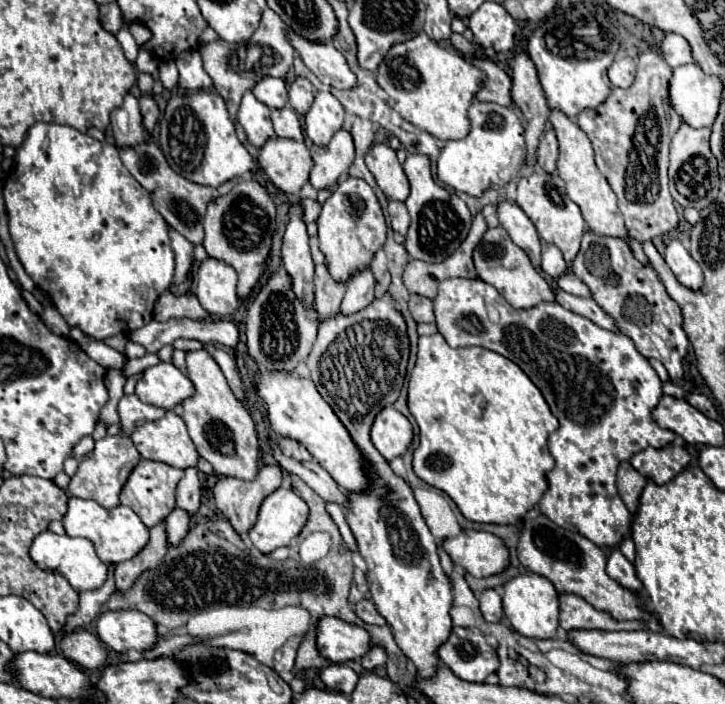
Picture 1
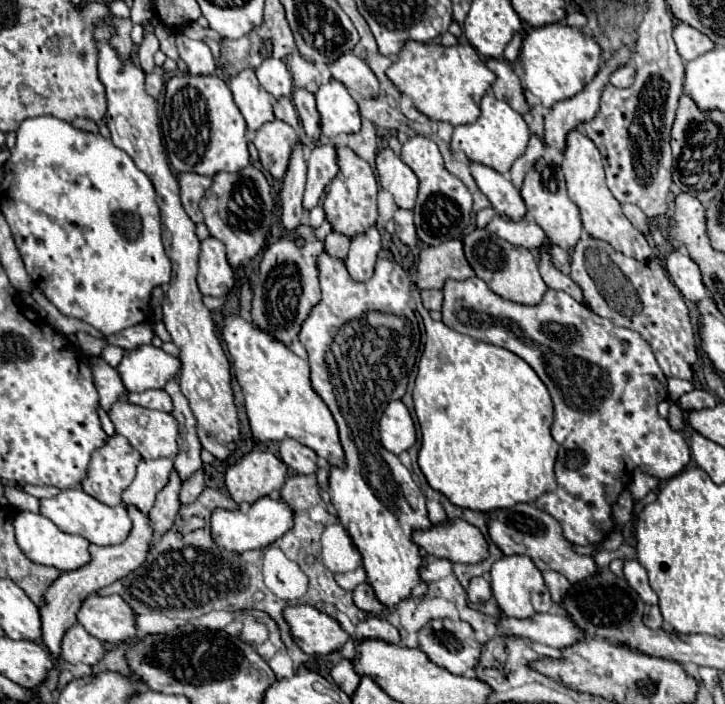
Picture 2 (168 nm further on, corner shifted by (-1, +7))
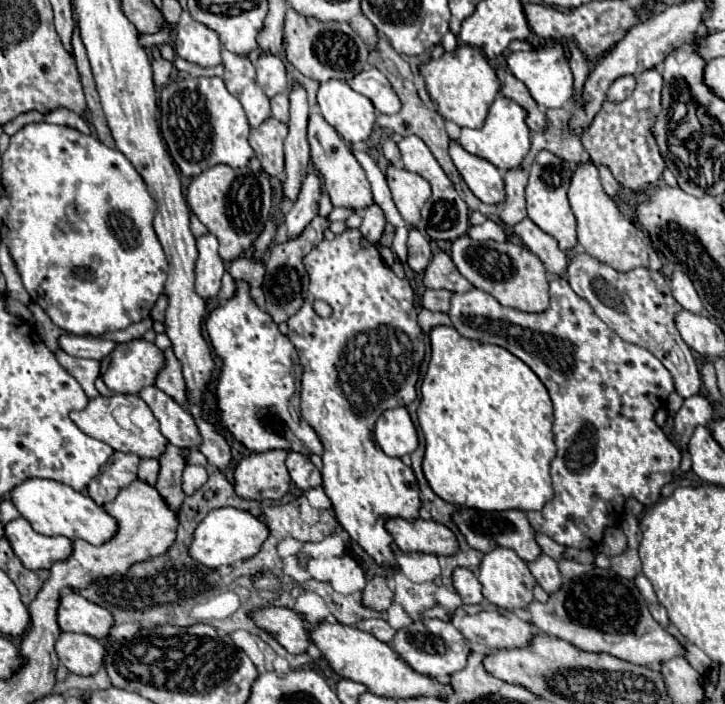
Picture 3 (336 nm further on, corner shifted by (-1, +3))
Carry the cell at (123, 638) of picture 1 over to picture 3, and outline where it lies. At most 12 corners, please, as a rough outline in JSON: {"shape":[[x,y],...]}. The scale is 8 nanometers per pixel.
{"shape":[[61,591],[57,625],[95,639],[113,617],[79,593]]}

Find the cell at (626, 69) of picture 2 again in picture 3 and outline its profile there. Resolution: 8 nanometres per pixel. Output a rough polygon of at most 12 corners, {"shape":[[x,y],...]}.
{"shape":[[619,77],[607,91],[607,101],[621,103],[635,89],[635,77]]}

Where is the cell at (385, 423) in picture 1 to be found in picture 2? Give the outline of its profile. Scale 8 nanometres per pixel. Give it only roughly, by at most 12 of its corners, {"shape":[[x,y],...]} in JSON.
{"shape":[[401,401],[379,421],[381,443],[399,455],[415,443],[415,425]]}

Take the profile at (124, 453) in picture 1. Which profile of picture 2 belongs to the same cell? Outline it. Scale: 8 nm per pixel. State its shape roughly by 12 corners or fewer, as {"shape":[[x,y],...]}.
{"shape":[[123,439],[97,447],[81,487],[119,505],[141,455]]}

